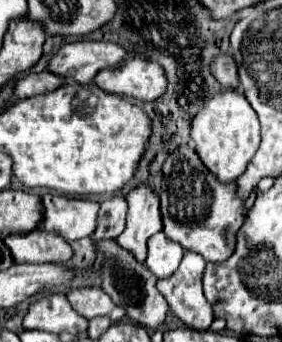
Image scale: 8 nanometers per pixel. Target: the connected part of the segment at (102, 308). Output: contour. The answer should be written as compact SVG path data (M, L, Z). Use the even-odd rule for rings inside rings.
M100 287L74 289L66 297L74 311L86 319L108 317L112 323L120 323L126 317L126 311L120 305L116 305Z

